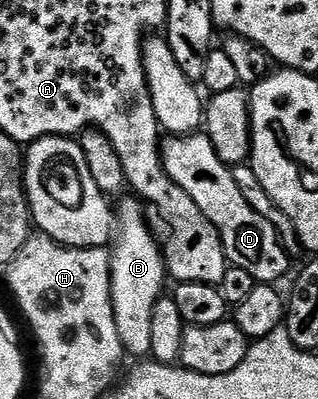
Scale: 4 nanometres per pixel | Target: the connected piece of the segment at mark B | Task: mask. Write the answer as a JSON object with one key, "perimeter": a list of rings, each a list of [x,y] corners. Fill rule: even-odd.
{"perimeter":[[[124,198],[124,203],[117,207],[117,238],[111,251],[111,292],[117,333],[123,342],[124,352],[128,356],[147,357],[151,355],[153,345],[153,313],[157,301],[164,294],[163,282],[168,282],[169,276],[163,263],[160,240],[155,240],[143,216],[144,204],[138,198],[130,198]]]}

